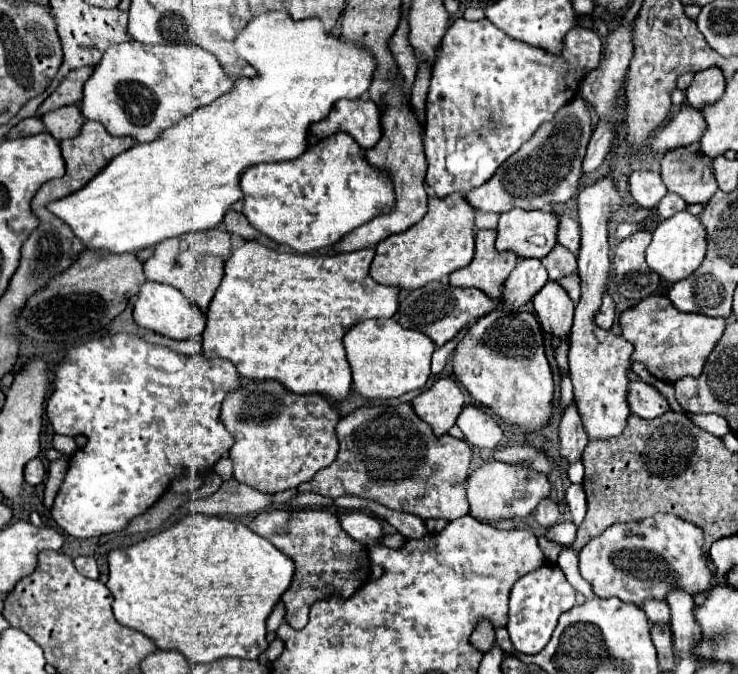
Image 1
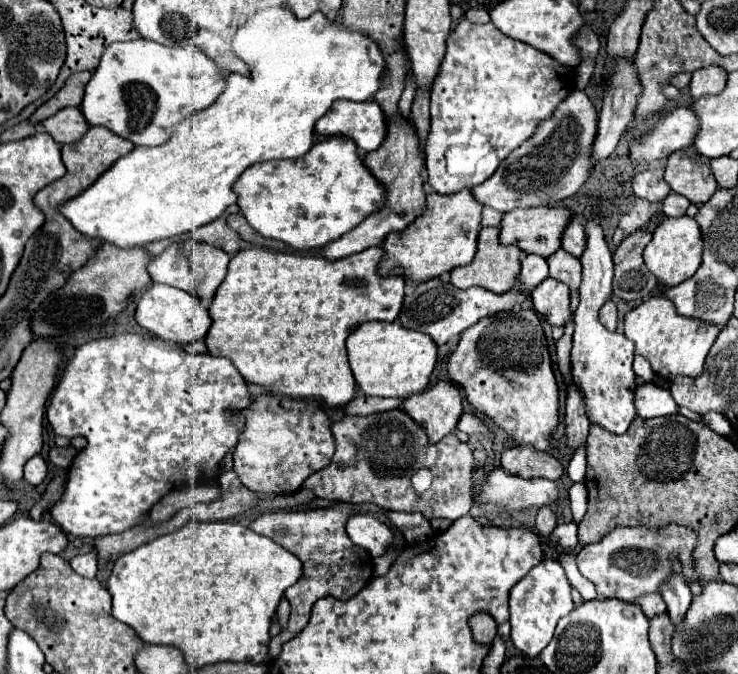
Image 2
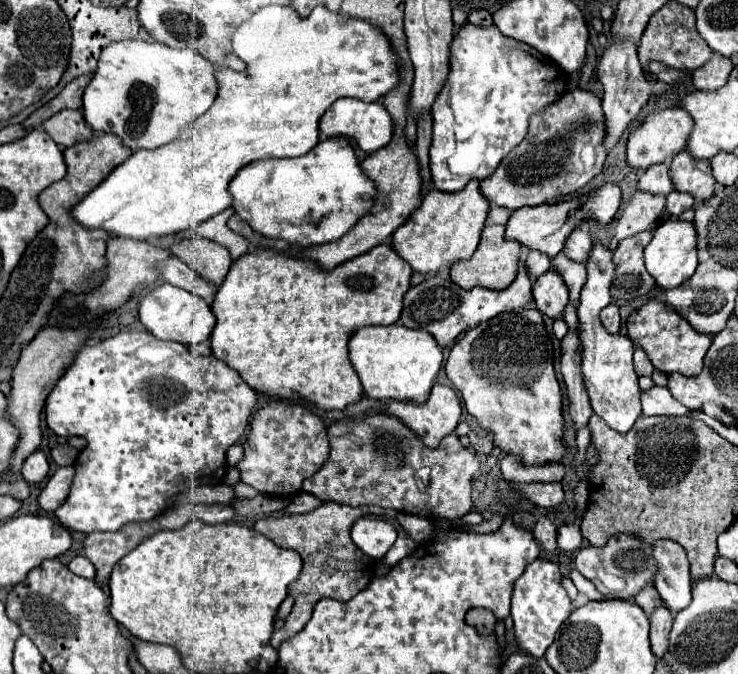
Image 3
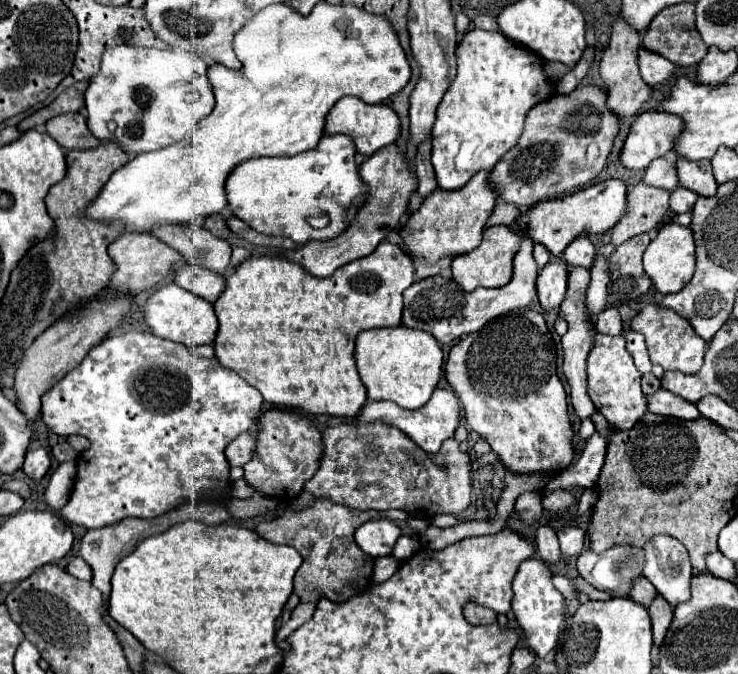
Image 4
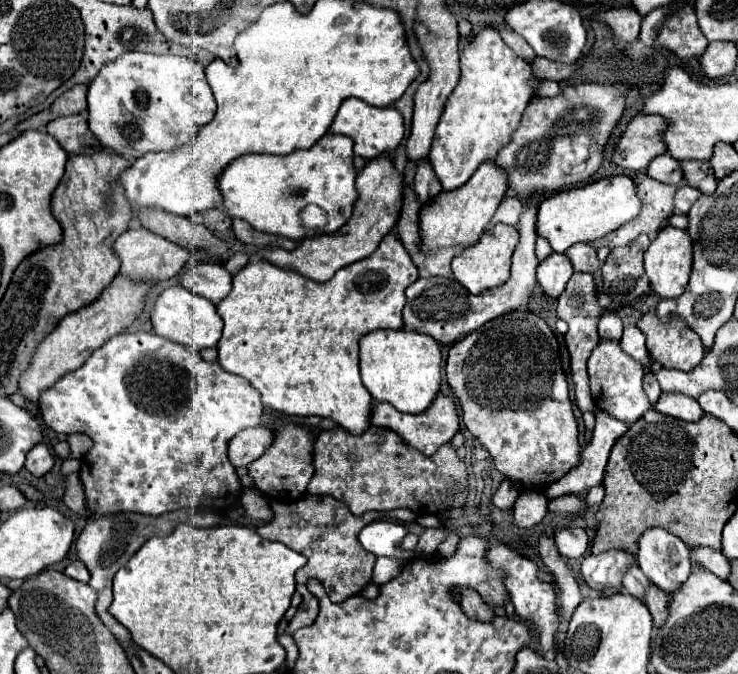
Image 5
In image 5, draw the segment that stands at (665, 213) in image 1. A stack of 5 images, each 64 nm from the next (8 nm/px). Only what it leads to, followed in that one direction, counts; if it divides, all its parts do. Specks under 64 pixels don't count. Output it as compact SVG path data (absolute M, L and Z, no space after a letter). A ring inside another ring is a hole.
M684 184L684 186L678 188L678 192L676 192L676 196L674 196L674 208L676 208L678 212L686 214L700 196L702 196L700 190L694 190L692 186L686 186L686 184Z

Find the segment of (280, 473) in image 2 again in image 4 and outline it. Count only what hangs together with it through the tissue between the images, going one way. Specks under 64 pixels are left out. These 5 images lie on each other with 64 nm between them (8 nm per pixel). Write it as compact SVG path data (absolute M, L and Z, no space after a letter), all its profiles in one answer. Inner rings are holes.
M270 408L258 420L256 450L252 460L244 464L244 480L264 496L290 502L302 492L304 482L316 474L322 452L322 432L310 418L294 410Z

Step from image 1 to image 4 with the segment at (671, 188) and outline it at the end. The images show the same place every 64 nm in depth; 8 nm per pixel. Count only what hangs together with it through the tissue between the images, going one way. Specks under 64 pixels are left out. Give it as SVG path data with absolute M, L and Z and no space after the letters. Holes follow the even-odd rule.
M678 158L676 170L678 170L678 182L682 188L688 188L688 190L696 192L698 196L706 196L706 198L716 194L718 184L712 176L710 160L690 162L686 158Z

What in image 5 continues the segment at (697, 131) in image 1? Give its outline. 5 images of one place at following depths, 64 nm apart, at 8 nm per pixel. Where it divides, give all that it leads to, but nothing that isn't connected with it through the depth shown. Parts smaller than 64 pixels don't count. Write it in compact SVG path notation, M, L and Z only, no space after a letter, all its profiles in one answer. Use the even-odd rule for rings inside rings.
M654 114L634 116L616 146L612 158L614 164L640 172L650 164L652 158L666 154L666 142L662 140L662 130L666 130L666 126L666 118Z

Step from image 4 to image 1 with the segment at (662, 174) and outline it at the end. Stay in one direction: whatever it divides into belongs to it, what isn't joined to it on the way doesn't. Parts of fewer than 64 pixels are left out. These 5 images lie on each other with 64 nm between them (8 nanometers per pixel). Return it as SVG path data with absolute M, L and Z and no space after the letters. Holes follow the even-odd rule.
M632 172L630 174L630 194L642 208L654 208L662 196L666 196L666 186L658 172Z

